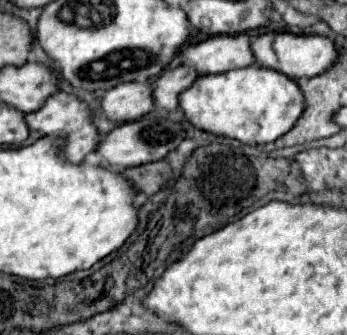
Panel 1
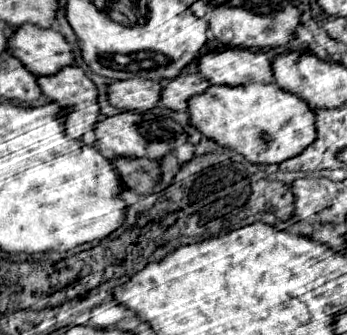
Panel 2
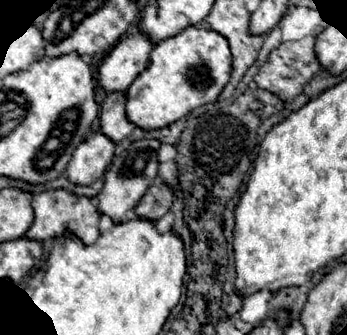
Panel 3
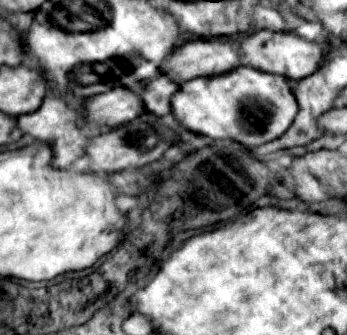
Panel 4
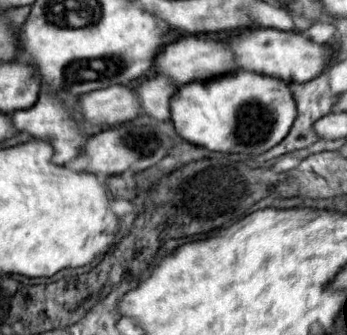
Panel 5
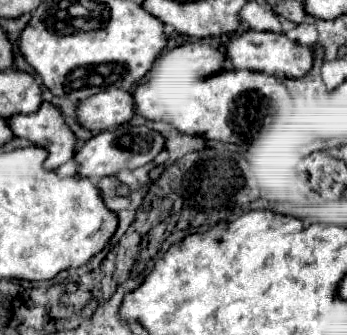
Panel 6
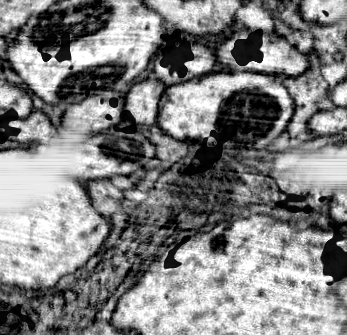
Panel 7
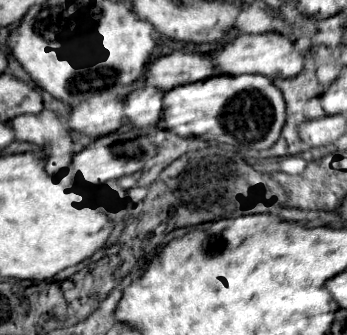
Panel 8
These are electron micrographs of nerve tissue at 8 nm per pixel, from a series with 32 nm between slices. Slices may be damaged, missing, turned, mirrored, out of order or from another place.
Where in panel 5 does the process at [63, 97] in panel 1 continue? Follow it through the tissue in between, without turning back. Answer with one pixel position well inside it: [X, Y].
[49, 122]

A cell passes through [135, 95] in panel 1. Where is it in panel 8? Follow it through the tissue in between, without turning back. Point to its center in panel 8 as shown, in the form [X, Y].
[104, 115]

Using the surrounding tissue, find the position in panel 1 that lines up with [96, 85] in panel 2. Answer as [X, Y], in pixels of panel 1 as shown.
[83, 105]

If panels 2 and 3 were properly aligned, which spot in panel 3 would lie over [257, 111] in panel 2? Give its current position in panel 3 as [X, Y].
[173, 68]

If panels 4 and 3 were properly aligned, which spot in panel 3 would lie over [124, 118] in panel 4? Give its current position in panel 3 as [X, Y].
[104, 165]

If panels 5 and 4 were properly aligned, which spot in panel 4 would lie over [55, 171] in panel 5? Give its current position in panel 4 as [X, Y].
[48, 175]

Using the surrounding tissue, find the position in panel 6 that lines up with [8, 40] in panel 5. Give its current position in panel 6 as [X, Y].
[10, 47]

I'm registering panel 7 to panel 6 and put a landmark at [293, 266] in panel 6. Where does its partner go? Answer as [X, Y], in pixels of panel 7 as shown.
[292, 268]

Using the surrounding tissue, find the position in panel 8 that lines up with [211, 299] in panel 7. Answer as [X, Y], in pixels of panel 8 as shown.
[207, 306]

